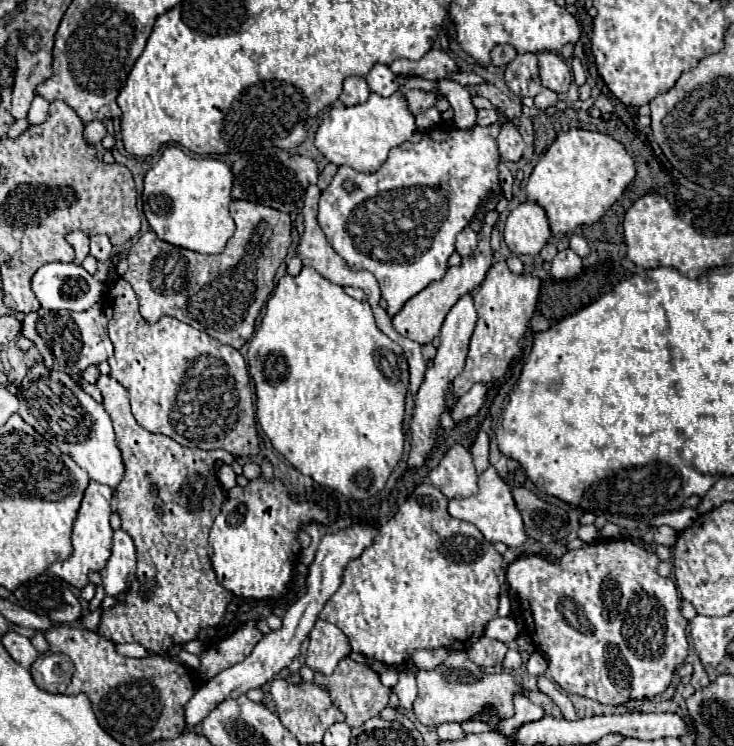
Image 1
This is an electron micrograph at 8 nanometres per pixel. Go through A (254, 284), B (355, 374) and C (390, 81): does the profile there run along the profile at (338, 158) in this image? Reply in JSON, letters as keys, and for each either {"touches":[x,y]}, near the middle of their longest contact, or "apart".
{"A":"apart","B":"apart","C":{"touches":[384,96]}}

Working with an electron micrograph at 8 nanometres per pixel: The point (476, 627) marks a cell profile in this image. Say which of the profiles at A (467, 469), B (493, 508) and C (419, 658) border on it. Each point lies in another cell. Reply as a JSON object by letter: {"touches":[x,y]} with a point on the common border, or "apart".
{"A":{"touches":[438,489]},"B":{"touches":[469,522]},"C":{"touches":[429,648]}}

